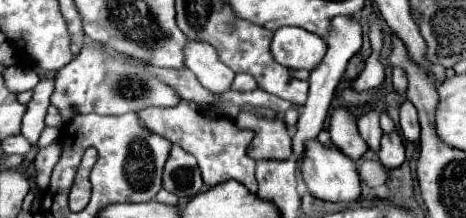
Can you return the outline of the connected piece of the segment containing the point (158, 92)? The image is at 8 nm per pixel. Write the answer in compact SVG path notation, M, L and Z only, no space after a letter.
M87 43L69 65L57 71L55 93L51 95L51 105L61 111L63 123L69 123L79 113L97 113L93 109L113 109L113 115L121 115L141 111L147 105L169 107L177 105L179 101L181 97L169 85L163 85L141 67L107 55L99 43Z

